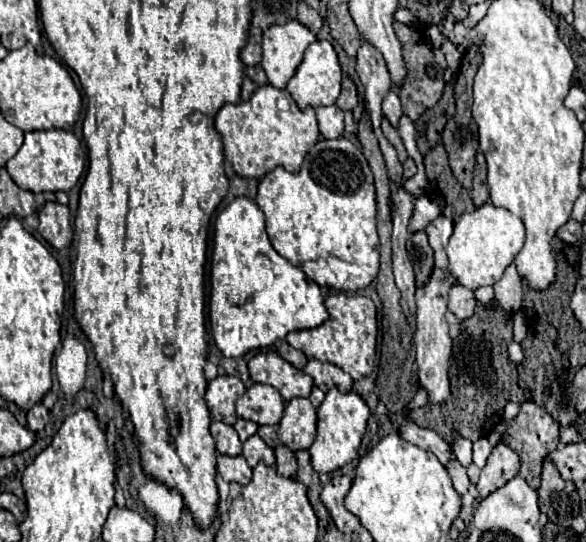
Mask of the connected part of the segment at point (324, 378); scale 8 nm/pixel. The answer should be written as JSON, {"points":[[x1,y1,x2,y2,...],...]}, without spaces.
{"points":[[310,359,302,371,308,373,314,379,314,385,324,393,330,391,332,387,338,387,340,391,352,389,352,377,334,363,322,363,318,359]]}

